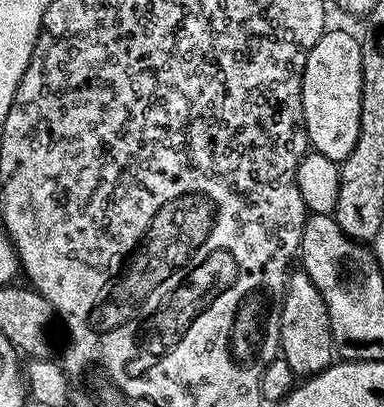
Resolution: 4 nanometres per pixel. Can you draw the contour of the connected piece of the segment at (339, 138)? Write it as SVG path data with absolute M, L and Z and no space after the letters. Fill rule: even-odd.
M325 29L310 52L300 79L309 147L337 164L344 162L358 140L358 116L362 112L362 52L359 37L348 30Z

